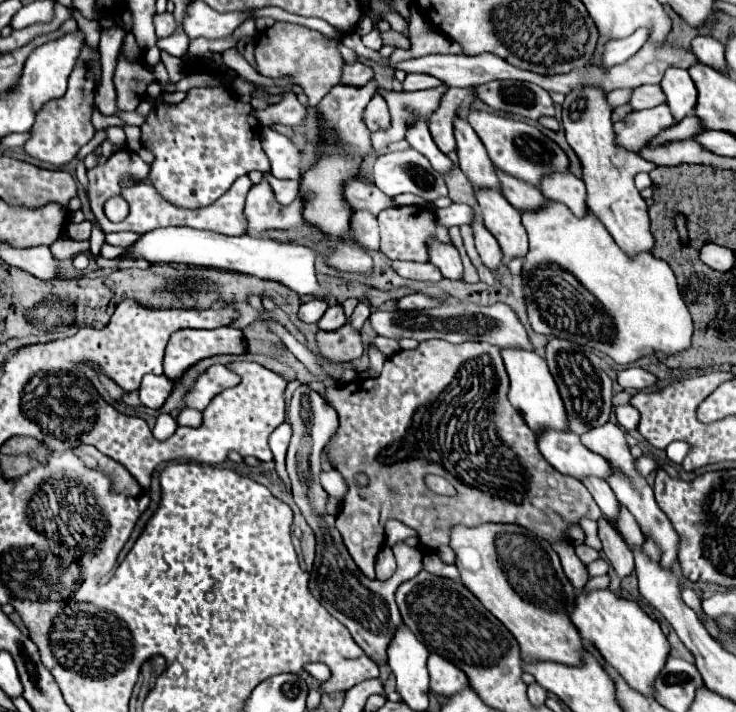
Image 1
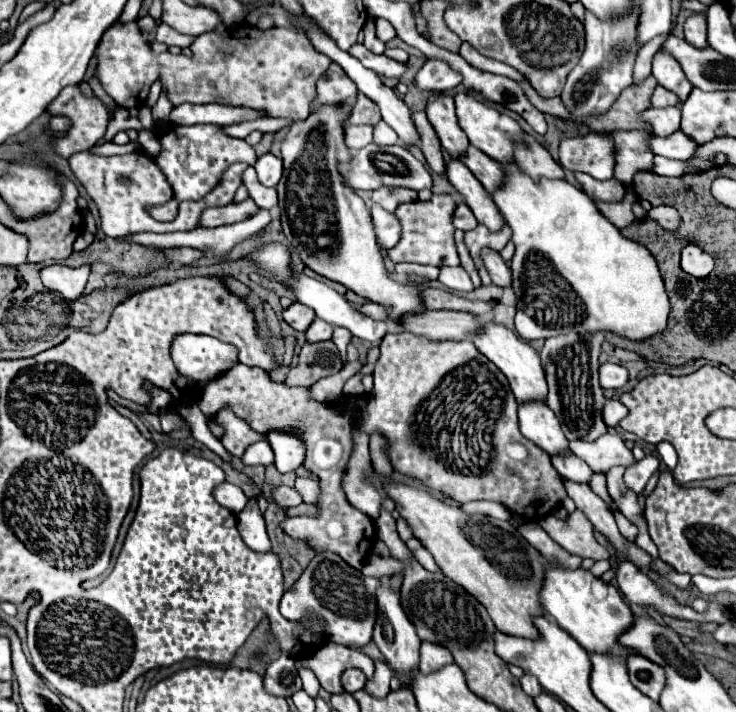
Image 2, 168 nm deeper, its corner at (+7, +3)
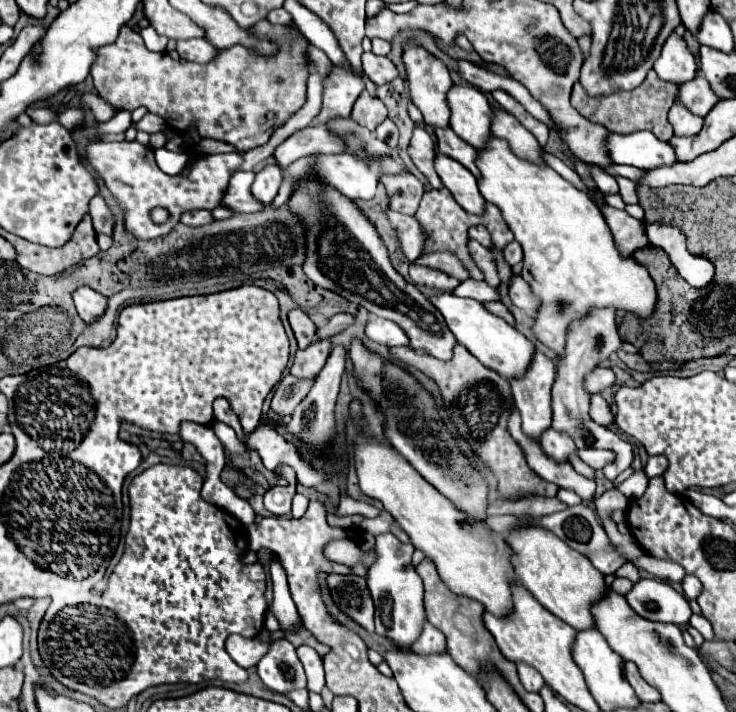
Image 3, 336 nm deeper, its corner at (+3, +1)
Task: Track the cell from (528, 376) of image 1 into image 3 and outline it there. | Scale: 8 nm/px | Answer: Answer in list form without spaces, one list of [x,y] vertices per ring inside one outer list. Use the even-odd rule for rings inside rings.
[[[442,292],[434,294],[430,302],[440,310],[444,316],[448,328],[456,336],[456,340],[472,354],[476,356],[484,366],[496,370],[504,378],[518,378],[526,372],[528,364],[532,362],[534,356],[534,344],[524,338],[514,326],[504,322],[502,318],[494,316],[490,310],[486,310],[484,304],[470,300],[470,298],[458,298],[452,292]]]

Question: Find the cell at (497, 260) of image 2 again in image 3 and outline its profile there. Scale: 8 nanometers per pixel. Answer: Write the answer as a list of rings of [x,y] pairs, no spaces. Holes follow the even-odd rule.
[[[516,276],[512,280],[512,284],[510,284],[510,298],[524,312],[528,312],[528,314],[536,314],[538,312],[538,298],[534,298],[530,286],[524,282],[522,276]]]

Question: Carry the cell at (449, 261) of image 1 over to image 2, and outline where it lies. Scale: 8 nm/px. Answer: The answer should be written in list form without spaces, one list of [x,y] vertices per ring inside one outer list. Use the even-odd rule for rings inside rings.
[[[440,266],[438,280],[450,290],[460,290],[460,292],[474,290],[470,276],[466,274],[466,270],[462,266]]]

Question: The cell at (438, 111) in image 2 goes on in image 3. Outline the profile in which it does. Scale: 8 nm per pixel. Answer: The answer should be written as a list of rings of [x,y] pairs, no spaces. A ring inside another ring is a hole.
[[[406,40],[402,42],[402,62],[406,68],[406,80],[408,80],[408,90],[410,90],[410,100],[412,104],[422,112],[424,122],[428,126],[438,126],[438,128],[448,128],[448,120],[450,120],[450,108],[446,104],[446,92],[452,86],[448,68],[434,58],[428,50],[422,48],[422,44],[418,40]]]

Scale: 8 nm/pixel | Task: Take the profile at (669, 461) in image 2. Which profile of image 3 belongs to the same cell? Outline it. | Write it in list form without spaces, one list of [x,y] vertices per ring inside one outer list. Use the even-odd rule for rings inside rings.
[[[650,456],[646,466],[644,466],[644,472],[648,478],[654,478],[654,476],[662,476],[666,470],[666,458],[664,456]]]

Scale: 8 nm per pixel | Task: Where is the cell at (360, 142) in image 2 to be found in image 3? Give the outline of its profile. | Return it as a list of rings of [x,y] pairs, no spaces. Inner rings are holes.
[[[312,122],[306,128],[298,130],[296,134],[292,134],[288,140],[284,140],[276,150],[274,150],[274,158],[278,168],[286,168],[290,166],[290,162],[302,158],[302,156],[310,156],[310,154],[340,154],[344,152],[346,146],[342,144],[342,140],[334,134],[328,132],[326,122],[312,126]]]

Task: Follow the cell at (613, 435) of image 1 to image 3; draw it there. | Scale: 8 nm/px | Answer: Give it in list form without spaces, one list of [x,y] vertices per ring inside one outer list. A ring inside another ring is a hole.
[[[590,448],[590,450],[578,450],[578,456],[590,466],[590,468],[604,468],[606,464],[614,462],[614,452],[610,450],[598,450],[598,448]]]

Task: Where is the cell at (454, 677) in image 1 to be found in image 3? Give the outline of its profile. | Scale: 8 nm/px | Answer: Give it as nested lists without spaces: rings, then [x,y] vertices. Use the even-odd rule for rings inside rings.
[[[426,622],[422,634],[414,642],[414,646],[410,646],[410,650],[422,656],[446,652],[446,638],[442,638],[442,632],[438,632],[434,626],[430,626],[430,622]]]

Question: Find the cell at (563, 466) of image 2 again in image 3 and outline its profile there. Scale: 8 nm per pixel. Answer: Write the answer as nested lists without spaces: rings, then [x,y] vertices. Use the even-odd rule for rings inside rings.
[[[544,430],[542,438],[540,438],[540,446],[542,450],[554,458],[556,462],[568,462],[568,454],[576,452],[578,448],[574,446],[574,440],[558,430]]]

